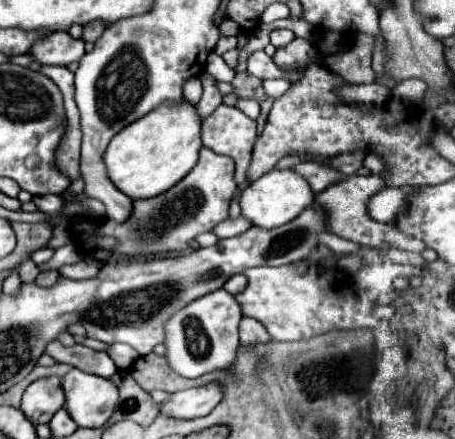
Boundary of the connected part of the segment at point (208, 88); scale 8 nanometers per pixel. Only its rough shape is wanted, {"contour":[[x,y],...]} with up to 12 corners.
{"contour":[[209,73],[201,75],[203,95],[195,105],[201,119],[205,119],[217,105],[221,93]]}

